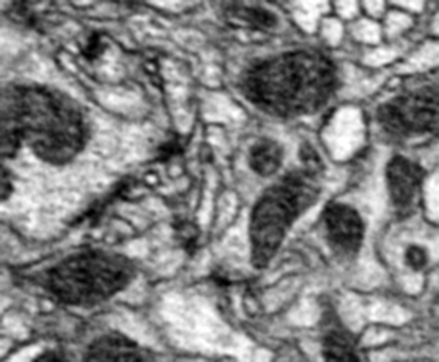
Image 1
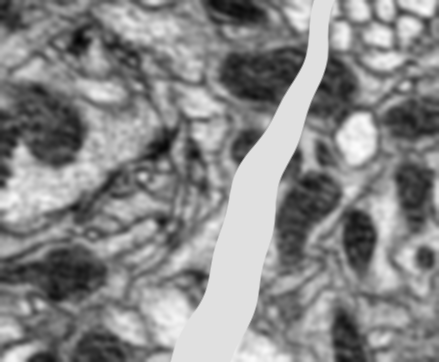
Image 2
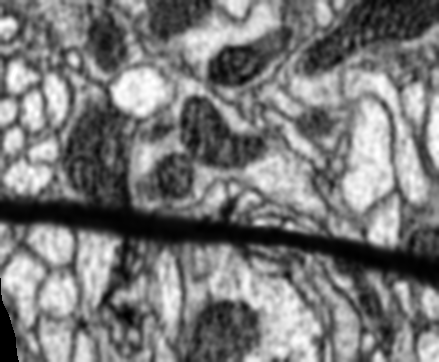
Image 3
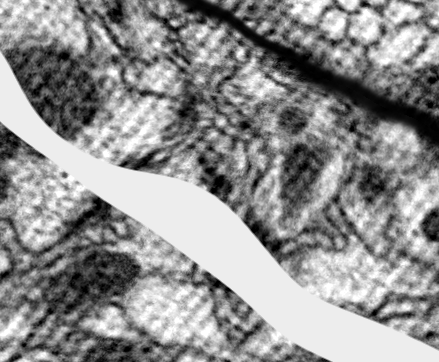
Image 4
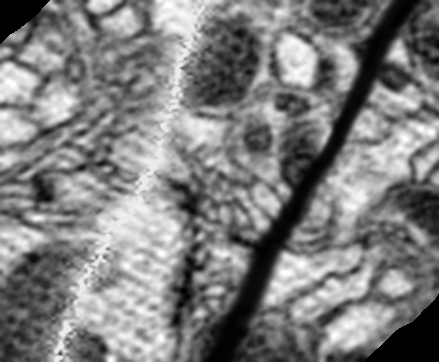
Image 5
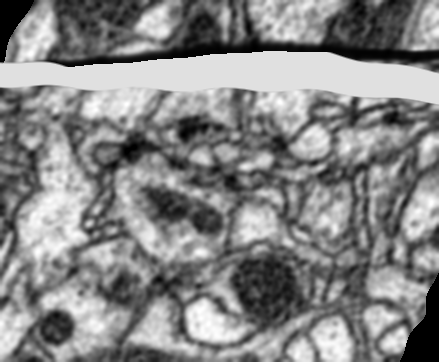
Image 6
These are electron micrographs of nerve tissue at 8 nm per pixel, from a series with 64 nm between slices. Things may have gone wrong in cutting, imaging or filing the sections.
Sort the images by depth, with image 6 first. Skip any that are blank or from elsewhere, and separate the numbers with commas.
6, 4, 5, 1, 2, 3

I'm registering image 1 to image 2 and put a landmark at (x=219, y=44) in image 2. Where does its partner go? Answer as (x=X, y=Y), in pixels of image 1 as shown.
(x=236, y=49)

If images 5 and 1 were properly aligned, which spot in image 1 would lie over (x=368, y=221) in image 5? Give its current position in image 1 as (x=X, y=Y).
(x=295, y=342)

